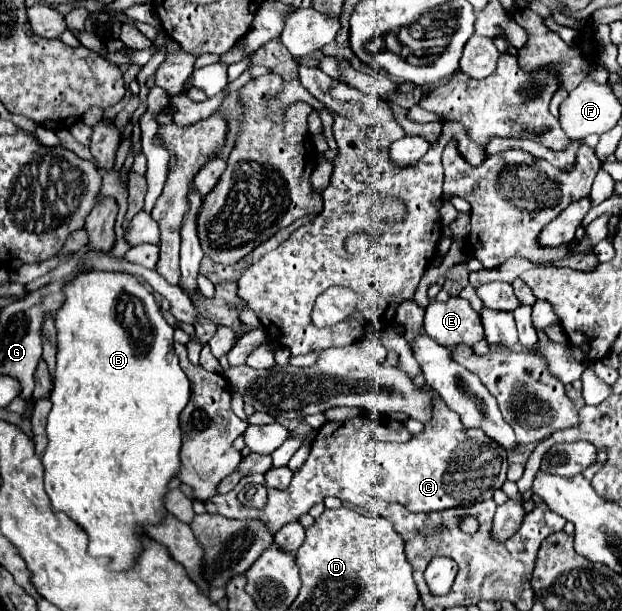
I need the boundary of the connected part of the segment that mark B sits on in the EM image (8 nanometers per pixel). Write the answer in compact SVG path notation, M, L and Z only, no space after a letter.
M79 271L67 285L63 285L65 301L59 307L59 315L55 315L55 329L57 329L57 367L55 367L55 387L51 393L51 413L47 417L47 449L41 457L45 467L45 491L51 499L51 505L57 511L67 513L75 523L79 523L87 535L89 535L89 553L91 555L107 555L111 561L113 571L129 569L135 561L135 557L141 553L141 543L137 541L137 535L143 533L141 525L159 523L159 517L163 517L163 495L167 493L167 483L171 477L175 477L179 469L179 449L181 449L181 429L179 429L179 413L189 401L189 379L183 373L179 359L173 349L173 327L163 319L161 309L155 301L155 297L147 291L143 283L131 273L123 271Z

